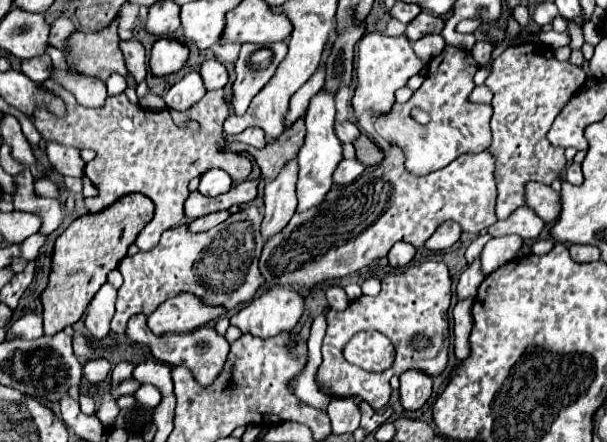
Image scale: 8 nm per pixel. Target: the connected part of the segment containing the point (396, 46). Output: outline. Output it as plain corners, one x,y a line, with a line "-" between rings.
381,32
365,34
357,46
357,88
353,96
355,116
359,116
363,110
373,110
373,116
385,114
385,110
389,110
395,102
395,90
405,86
407,80
423,66
425,62
417,58
411,42
405,36
385,36

